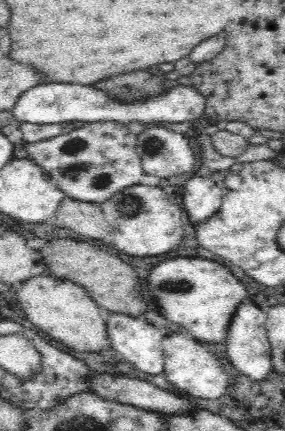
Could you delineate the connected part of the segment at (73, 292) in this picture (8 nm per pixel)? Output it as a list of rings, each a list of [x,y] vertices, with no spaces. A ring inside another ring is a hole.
[[[42,274],[25,280],[16,291],[16,302],[22,310],[22,316],[47,334],[52,343],[80,352],[98,352],[109,347],[103,313],[100,318],[100,308],[83,286]]]

